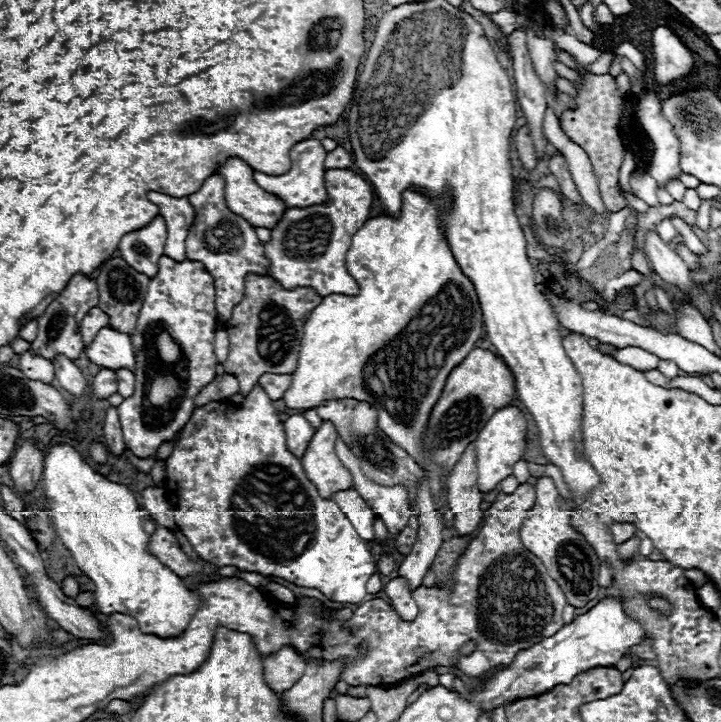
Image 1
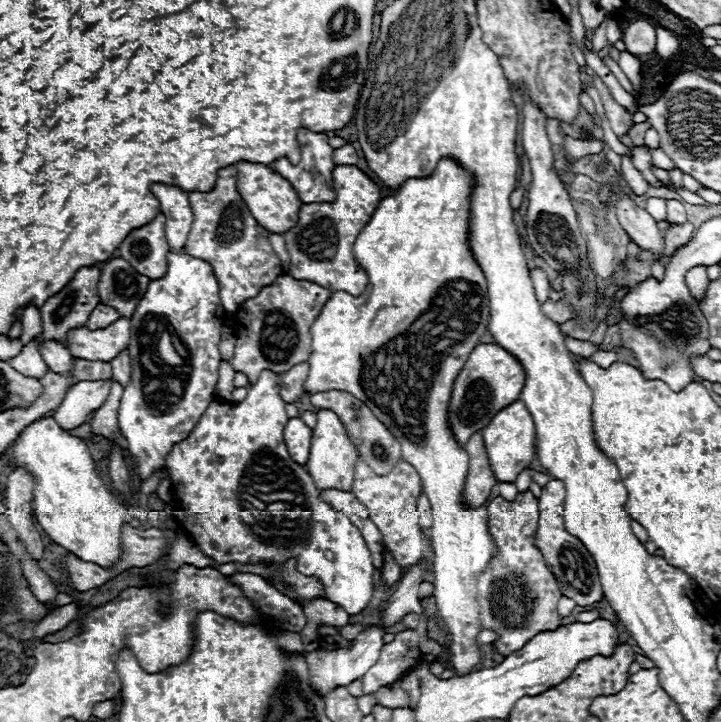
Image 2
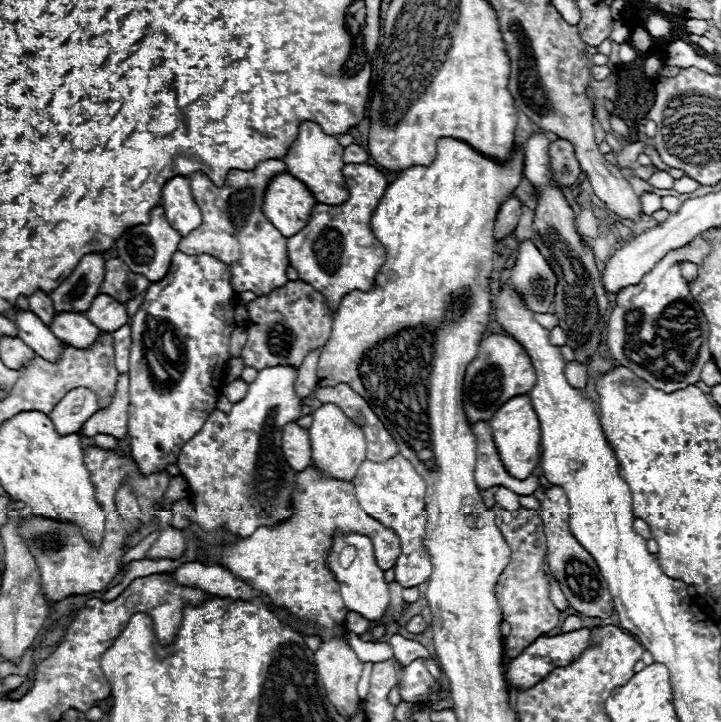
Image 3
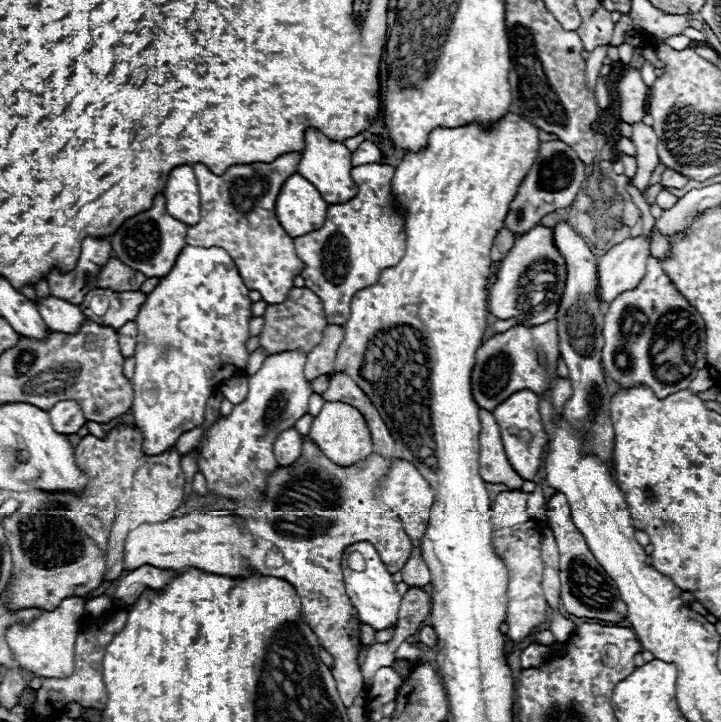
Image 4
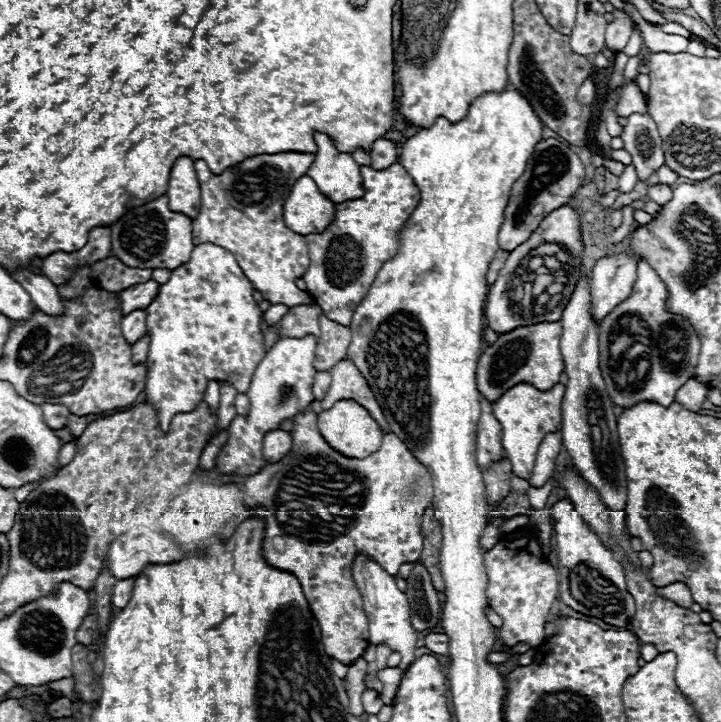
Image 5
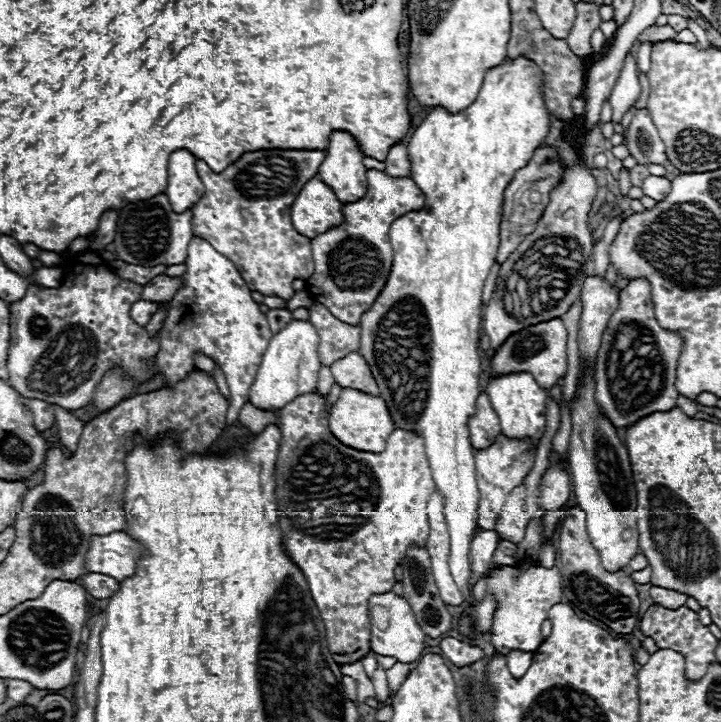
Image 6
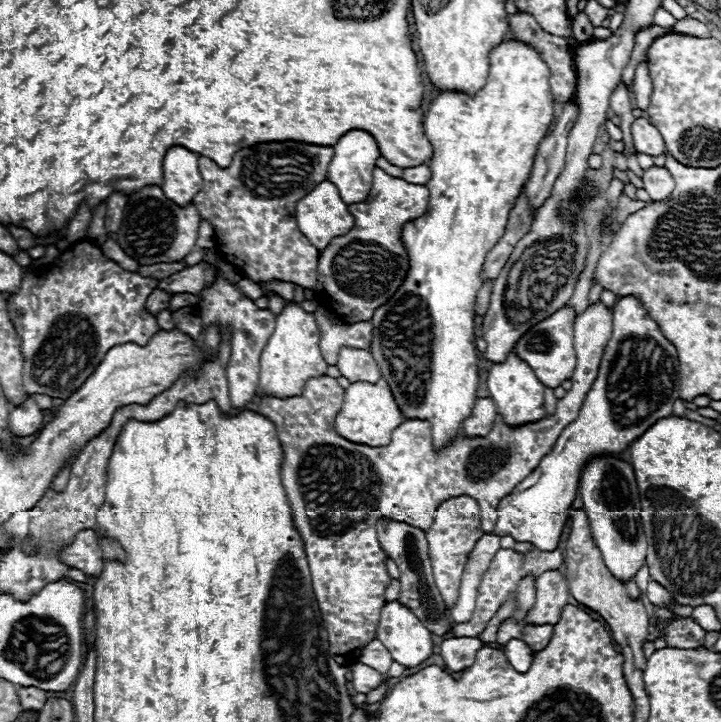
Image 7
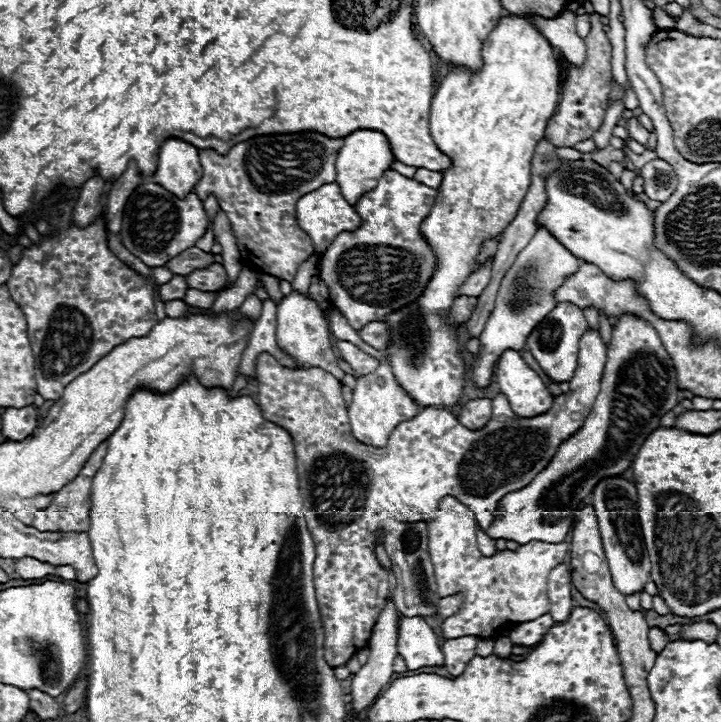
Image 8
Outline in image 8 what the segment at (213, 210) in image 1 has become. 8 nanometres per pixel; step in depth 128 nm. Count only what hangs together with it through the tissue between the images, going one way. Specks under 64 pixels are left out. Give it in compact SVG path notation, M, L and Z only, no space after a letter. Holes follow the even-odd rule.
M298 132L298 134L270 134L270 136L250 138L246 142L232 146L228 156L220 156L214 150L202 150L200 164L204 172L200 182L194 186L194 194L198 194L202 202L210 194L218 200L220 210L230 220L240 256L250 262L246 266L292 282L298 266L314 254L310 236L298 226L296 202L298 198L320 188L322 184L336 180L336 156L338 150L342 148L342 142L344 138L326 138L324 134L316 134L316 132Z

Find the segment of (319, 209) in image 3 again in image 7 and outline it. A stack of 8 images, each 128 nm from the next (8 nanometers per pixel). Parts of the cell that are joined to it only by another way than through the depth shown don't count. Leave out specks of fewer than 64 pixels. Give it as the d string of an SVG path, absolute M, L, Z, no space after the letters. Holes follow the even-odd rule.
M374 168L368 200L348 206L350 214L354 216L354 228L344 236L332 238L330 244L320 252L316 290L326 308L348 324L368 322L374 310L392 298L408 268L408 256L400 242L402 224L408 222L410 216L418 216L418 208L426 208L426 204L426 186L392 178L384 170Z

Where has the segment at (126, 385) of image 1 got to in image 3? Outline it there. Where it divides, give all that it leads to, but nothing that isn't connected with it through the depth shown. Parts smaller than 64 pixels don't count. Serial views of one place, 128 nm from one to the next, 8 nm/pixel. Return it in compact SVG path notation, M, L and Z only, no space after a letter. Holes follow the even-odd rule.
M124 324L116 332L112 332L114 338L114 364L120 374L128 372L128 358L130 358L130 326Z

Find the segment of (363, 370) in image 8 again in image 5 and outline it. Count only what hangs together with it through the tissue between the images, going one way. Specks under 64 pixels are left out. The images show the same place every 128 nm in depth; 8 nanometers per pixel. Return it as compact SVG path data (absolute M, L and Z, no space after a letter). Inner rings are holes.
M342 360L330 370L330 376L332 376L332 384L330 384L330 390L326 392L326 396L322 400L322 408L330 408L334 402L338 402L342 398L354 400L370 412L370 416L378 422L378 426L386 434L388 432L388 422L382 414L382 408L378 406L372 390L368 388L366 380L356 370L356 366L350 360Z

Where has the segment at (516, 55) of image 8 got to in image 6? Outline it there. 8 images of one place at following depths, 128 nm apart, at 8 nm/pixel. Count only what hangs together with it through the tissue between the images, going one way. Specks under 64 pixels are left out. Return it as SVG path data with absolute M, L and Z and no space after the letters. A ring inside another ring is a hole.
M516 58L514 62L506 60L502 66L488 70L486 80L480 88L480 94L476 98L476 102L472 102L466 110L458 112L458 114L448 114L444 108L432 108L428 112L428 116L424 118L424 122L414 130L414 134L410 136L410 142L406 144L408 150L408 160L410 160L410 176L414 178L414 182L420 186L420 190L426 194L426 202L422 206L422 210L410 212L398 220L392 222L390 226L390 244L394 250L394 258L392 258L392 268L390 268L390 276L386 280L386 286L382 288L382 292L378 294L378 298L374 300L374 304L370 306L370 310L366 310L358 322L360 326L360 348L358 354L362 354L362 358L366 360L366 364L370 366L370 372L380 388L380 396L384 398L388 412L394 420L394 426L400 430L408 430L408 432L416 432L422 436L424 440L424 448L426 448L426 456L430 462L430 470L432 470L432 478L434 484L438 488L438 494L444 496L444 516L446 516L446 524L448 524L448 532L450 532L450 574L458 586L458 590L464 596L462 606L466 608L470 602L470 590L468 590L468 582L472 576L472 566L468 560L468 550L470 550L470 542L472 538L480 532L476 520L478 520L478 488L476 488L476 464L474 464L474 448L470 444L470 430L468 430L468 420L476 414L476 398L480 394L480 356L478 356L478 340L480 340L480 328L482 328L482 286L484 280L496 260L496 250L500 244L500 222L502 222L502 198L504 198L504 190L510 184L510 180L514 178L514 174L524 168L528 164L528 160L532 158L534 150L538 146L544 144L544 138L548 134L548 126L550 126L550 112L544 106L544 98L542 98L542 90L540 90L540 82L538 82L538 68L526 60L526 58Z

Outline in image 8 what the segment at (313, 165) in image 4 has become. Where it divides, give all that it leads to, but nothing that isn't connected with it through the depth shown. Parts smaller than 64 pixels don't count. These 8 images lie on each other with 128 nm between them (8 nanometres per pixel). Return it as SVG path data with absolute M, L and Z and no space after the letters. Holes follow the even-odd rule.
M356 130L356 132L348 134L344 138L344 146L340 148L338 158L336 158L336 184L340 186L340 192L346 198L346 202L354 206L354 202L358 202L358 198L362 194L366 194L366 190L374 190L374 186L378 182L378 174L382 174L382 170L388 170L392 160L394 160L392 150L382 132Z

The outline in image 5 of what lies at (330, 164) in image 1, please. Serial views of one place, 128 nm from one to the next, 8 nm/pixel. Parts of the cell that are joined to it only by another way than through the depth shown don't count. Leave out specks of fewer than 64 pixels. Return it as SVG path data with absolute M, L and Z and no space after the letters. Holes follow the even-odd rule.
M376 140L368 152L368 156L372 158L372 166L378 166L378 168L386 168L390 164L394 164L398 158L396 158L396 148L390 140Z

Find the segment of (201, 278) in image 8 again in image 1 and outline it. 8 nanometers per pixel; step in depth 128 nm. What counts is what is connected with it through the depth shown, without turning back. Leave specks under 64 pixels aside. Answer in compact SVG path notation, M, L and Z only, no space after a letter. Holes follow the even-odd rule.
M100 308L90 310L86 318L82 318L80 322L80 336L82 336L84 346L88 346L96 338L96 334L106 326L108 326L108 316Z

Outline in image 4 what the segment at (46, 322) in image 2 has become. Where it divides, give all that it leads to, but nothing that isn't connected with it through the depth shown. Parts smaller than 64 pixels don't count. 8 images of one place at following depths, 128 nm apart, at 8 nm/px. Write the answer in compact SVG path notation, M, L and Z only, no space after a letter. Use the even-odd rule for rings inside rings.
M86 238L82 242L82 254L74 270L70 270L68 274L60 274L58 270L52 270L48 274L50 294L54 298L80 306L84 302L84 296L90 290L98 288L98 274L106 266L110 252L112 250L108 240Z

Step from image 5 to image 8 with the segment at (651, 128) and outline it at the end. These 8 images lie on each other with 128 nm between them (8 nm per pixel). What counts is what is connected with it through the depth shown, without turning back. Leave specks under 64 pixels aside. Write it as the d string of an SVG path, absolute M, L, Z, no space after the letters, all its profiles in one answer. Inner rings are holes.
M630 118L628 122L626 122L626 130L628 130L628 136L632 138L632 140L636 140L636 142L640 142L642 146L646 146L648 144L648 138L650 138L650 132L636 120L636 118Z

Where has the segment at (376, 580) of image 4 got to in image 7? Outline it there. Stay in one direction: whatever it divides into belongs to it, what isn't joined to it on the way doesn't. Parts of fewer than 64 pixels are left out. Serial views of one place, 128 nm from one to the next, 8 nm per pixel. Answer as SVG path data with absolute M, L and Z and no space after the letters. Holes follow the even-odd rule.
M398 600L382 606L379 622L376 638L398 664L414 668L432 654L430 630Z

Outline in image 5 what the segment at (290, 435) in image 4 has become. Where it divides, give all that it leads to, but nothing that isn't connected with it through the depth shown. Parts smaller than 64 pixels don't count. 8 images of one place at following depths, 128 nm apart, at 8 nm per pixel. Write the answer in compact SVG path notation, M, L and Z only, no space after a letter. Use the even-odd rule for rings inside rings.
M274 430L264 436L264 458L268 462L280 462L292 450L292 436L284 430Z

